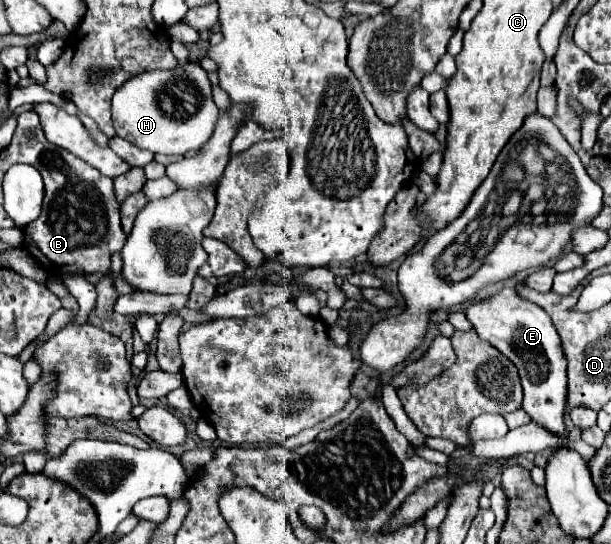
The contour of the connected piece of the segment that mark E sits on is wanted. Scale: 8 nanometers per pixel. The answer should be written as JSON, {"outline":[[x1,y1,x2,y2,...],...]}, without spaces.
{"outline":[[501,288,493,296,473,302,465,308,465,316,471,322,477,336,501,354,505,354,519,370,523,384,523,410,533,418,533,422,545,426,557,436,565,438,565,392,567,392,567,364,561,354,561,344,553,322,541,306,521,298,515,288]]}

